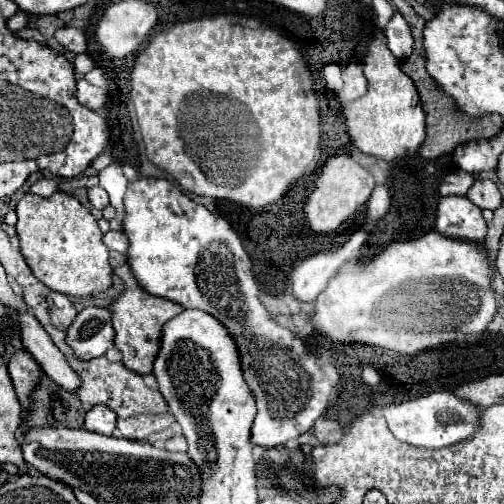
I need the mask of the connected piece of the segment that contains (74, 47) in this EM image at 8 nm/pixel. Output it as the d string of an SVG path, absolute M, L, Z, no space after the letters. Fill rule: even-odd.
M61 28L55 32L55 38L63 48L67 48L73 54L83 54L87 48L85 34L79 28Z

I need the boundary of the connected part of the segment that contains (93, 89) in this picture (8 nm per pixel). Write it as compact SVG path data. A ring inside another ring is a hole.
M87 80L77 82L77 100L85 108L99 110L105 104L105 98L107 98L107 92L103 88L97 88L97 86L89 84Z

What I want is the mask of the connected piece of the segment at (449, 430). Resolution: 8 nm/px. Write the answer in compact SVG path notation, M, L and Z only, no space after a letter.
M431 392L427 396L419 396L409 402L385 408L385 418L395 438L411 446L425 446L425 448L443 448L469 438L477 430L475 420L479 418L479 414L481 408L457 398L451 392Z

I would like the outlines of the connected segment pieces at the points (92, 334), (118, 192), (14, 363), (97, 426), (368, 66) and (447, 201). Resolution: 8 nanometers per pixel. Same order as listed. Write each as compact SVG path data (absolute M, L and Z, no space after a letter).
M87 306L67 330L67 344L81 360L103 356L113 346L115 330L111 326L111 308Z
M111 164L107 166L105 170L99 172L99 186L103 190L107 190L109 198L111 198L111 206L115 208L115 218L111 220L111 228L113 230L121 230L121 224L123 224L123 214L125 214L125 208L123 208L123 194L127 190L127 178L121 170L119 164Z
M17 352L17 354L13 354L13 358L9 362L9 376L13 380L21 406L27 408L31 404L31 400L29 400L31 390L35 388L35 384L39 382L39 376L41 376L39 364L35 362L35 358L31 354Z
M97 404L87 412L85 428L91 430L91 432L97 432L97 434L111 436L113 430L115 430L115 420L117 420L117 416L115 416L113 410L109 410L103 404Z
M381 30L371 38L369 52L363 60L363 72L369 82L367 94L343 106L347 134L353 138L355 146L361 152L379 156L387 162L395 162L417 152L425 140L425 112L419 104L415 84L401 72L399 60L387 48L387 40Z
M465 196L441 198L435 216L435 230L441 234L463 236L471 242L483 242L487 236L487 222L481 210Z

